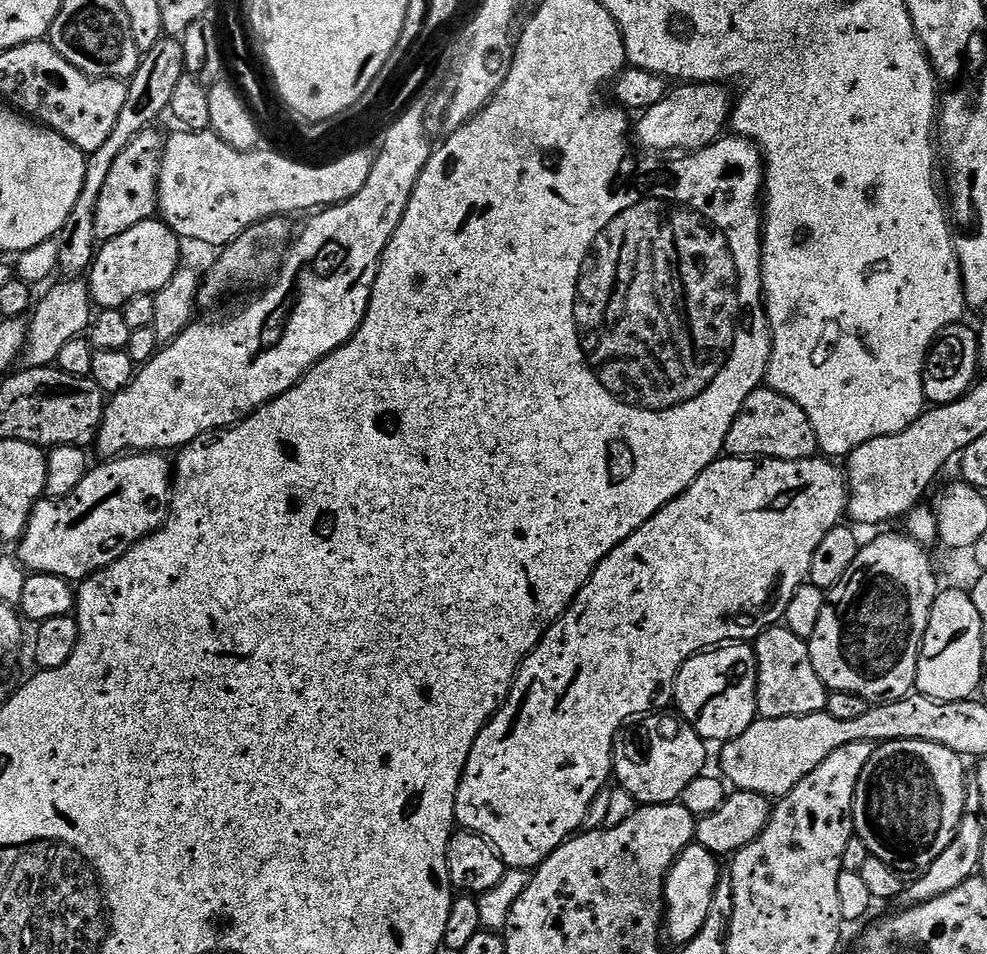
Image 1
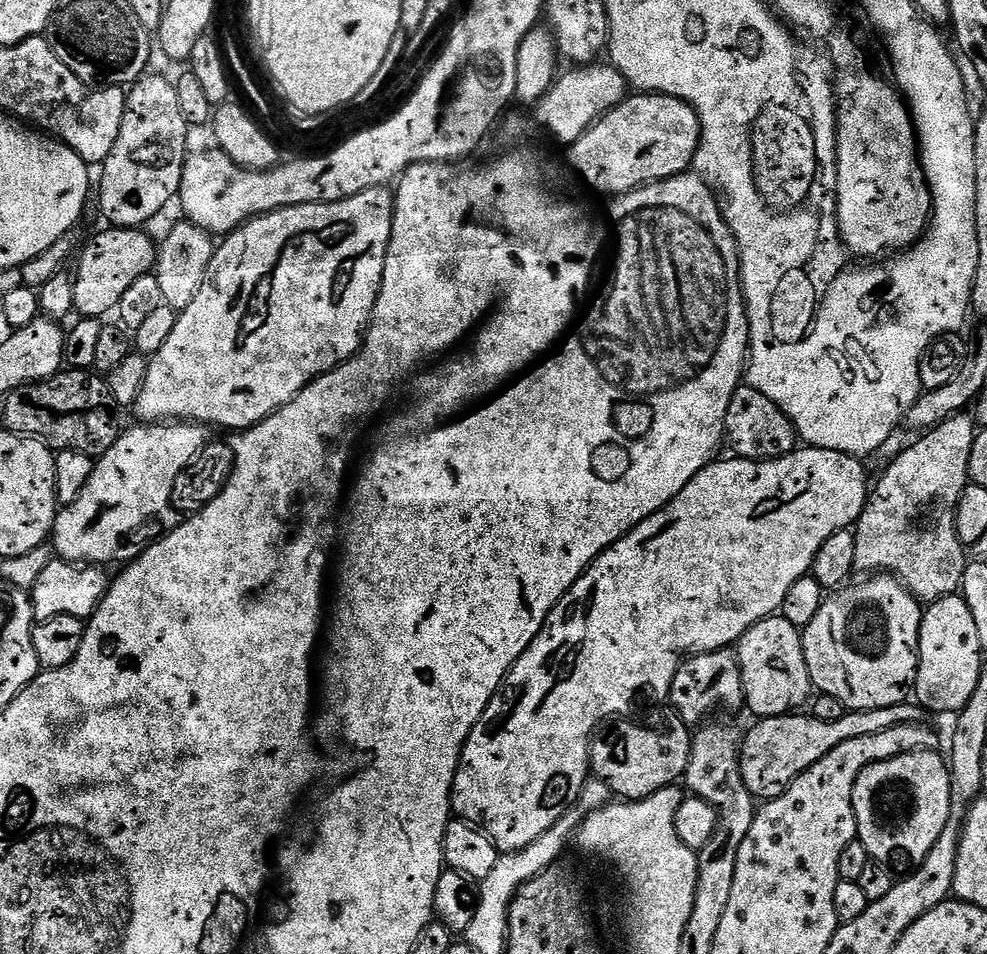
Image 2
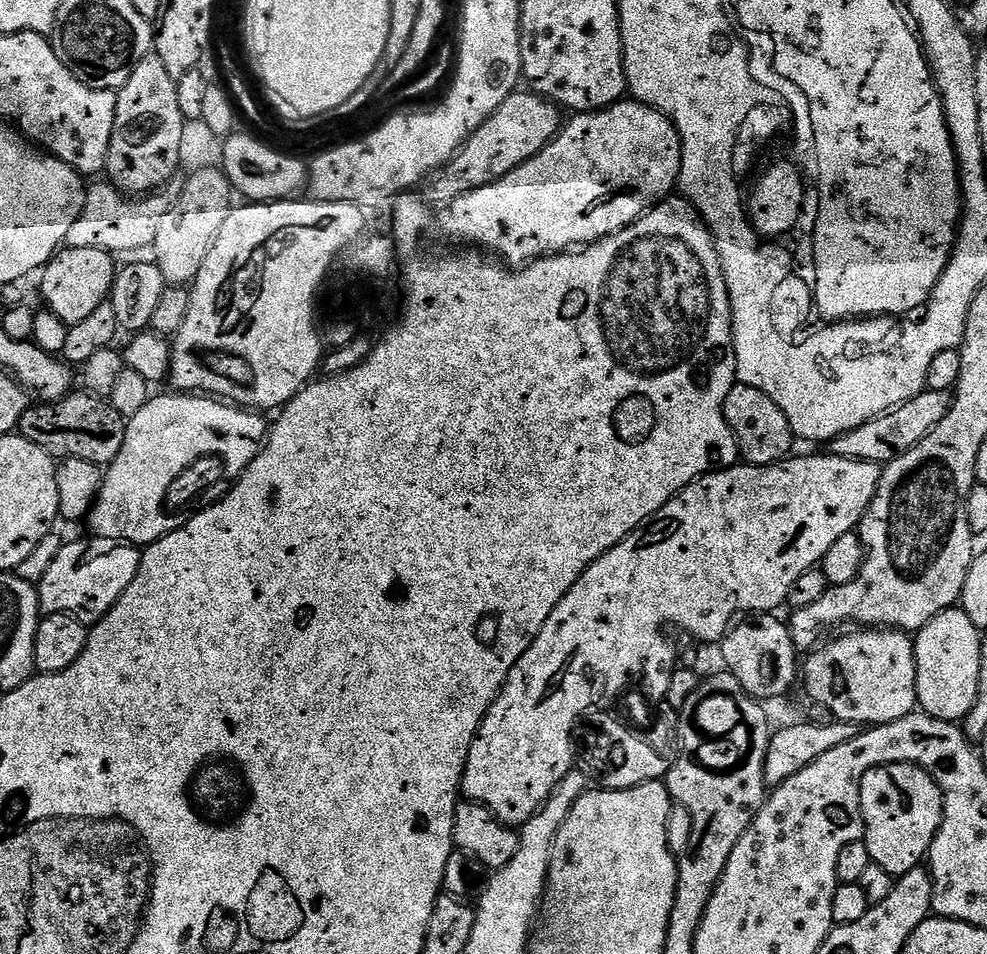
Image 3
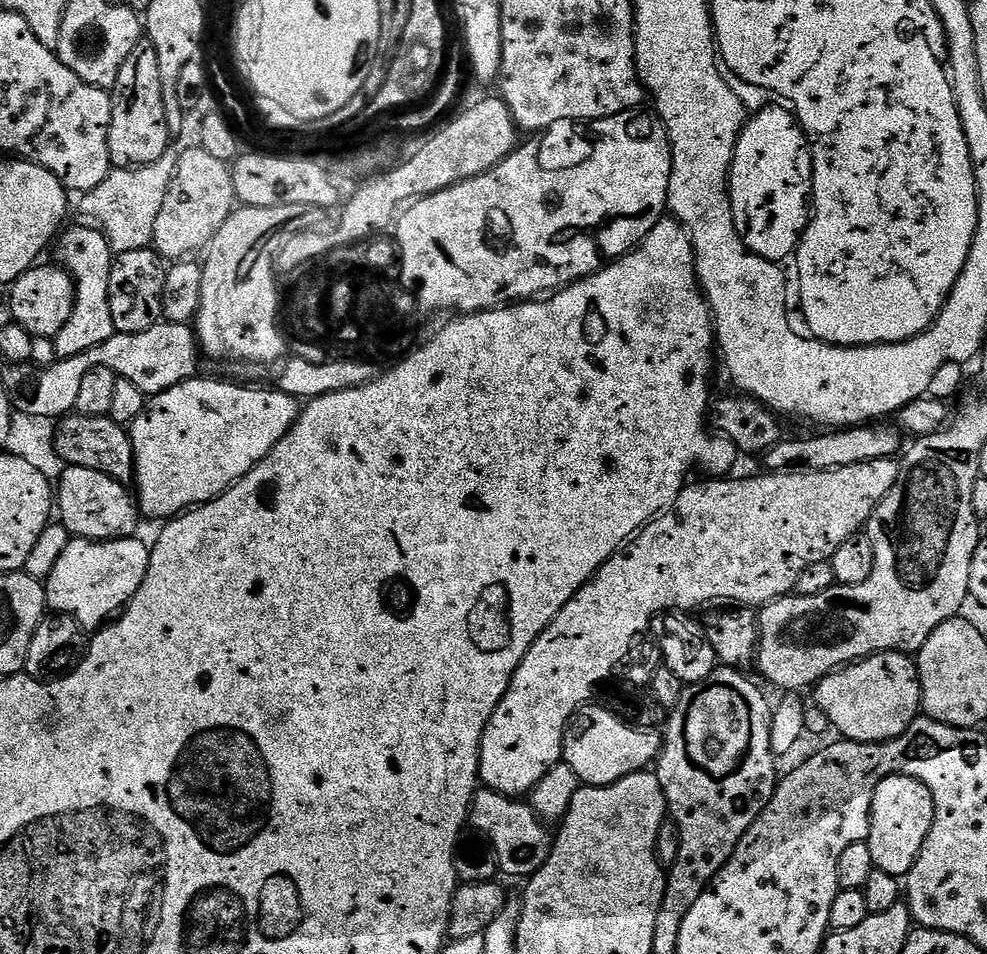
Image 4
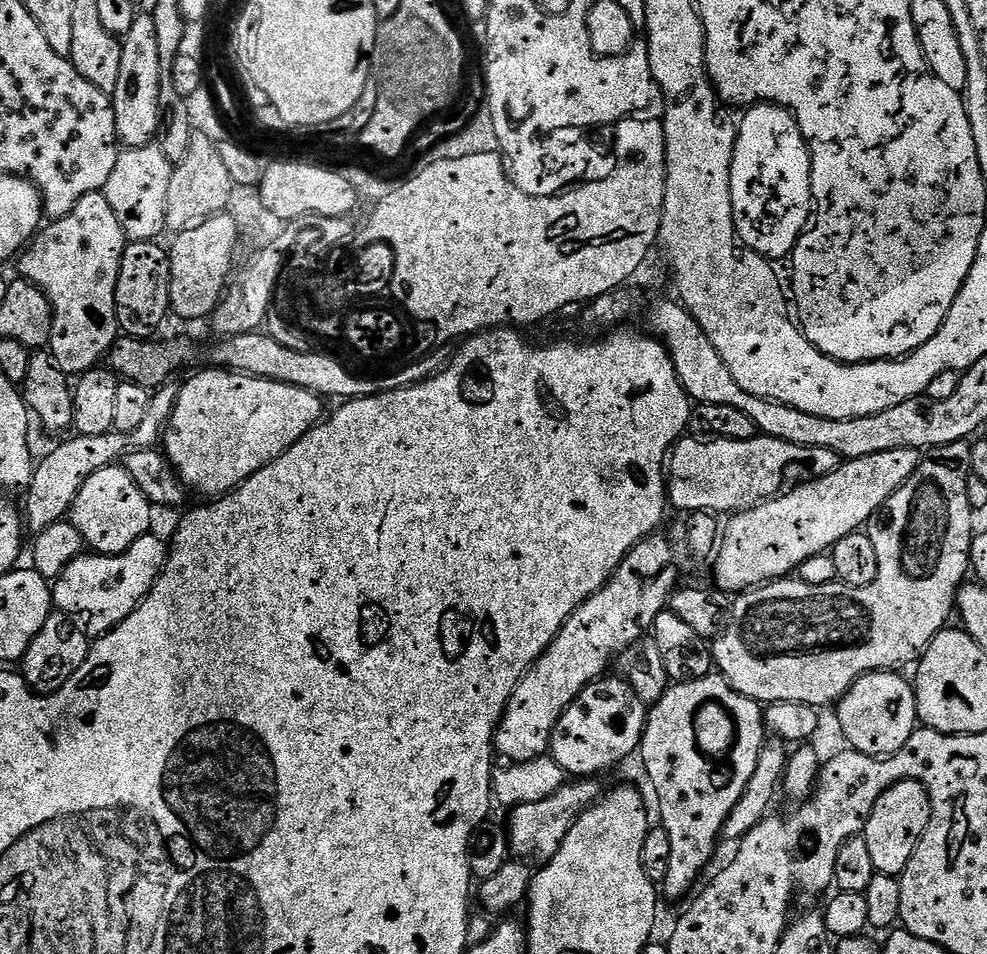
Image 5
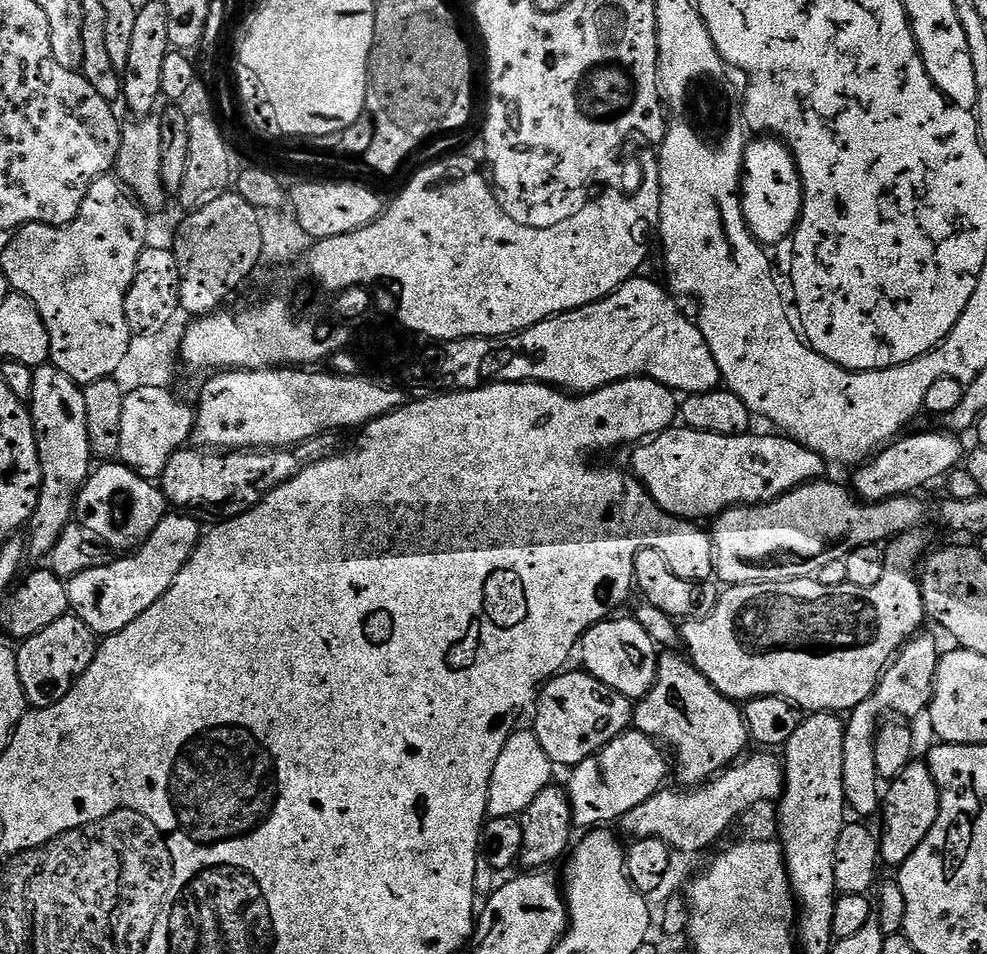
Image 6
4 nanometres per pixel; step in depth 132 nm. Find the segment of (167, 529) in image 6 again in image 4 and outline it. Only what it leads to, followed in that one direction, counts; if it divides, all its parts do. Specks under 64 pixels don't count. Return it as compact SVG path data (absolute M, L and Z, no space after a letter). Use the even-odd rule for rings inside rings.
M140 538L122 540L69 539L66 550L58 558L54 570L50 570L44 584L47 607L53 613L74 618L85 630L99 629L105 622L111 621L123 609L124 605L130 602L130 598L134 598L134 594L138 594L138 586L142 586L142 578L146 578L149 551L149 545L147 543L144 545Z

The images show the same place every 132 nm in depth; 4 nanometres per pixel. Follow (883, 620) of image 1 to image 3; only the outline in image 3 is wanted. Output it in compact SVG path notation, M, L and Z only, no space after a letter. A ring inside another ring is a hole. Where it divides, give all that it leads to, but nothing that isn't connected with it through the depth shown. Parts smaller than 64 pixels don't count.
M869 628L867 630L852 630L849 636L837 635L835 638L829 639L819 650L813 651L807 657L808 660L802 664L802 684L808 687L809 701L812 704L821 704L826 706L826 710L830 710L836 715L837 721L845 724L854 724L857 726L875 726L877 724L889 724L890 722L898 722L898 718L906 718L910 713L917 711L916 703L916 645L913 637L907 632L893 630L890 628Z

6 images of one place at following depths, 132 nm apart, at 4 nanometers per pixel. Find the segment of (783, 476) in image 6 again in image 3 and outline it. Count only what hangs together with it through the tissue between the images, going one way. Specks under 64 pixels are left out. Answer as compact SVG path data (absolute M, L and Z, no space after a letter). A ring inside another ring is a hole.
M925 390L910 398L910 402L899 404L891 412L884 412L878 418L858 426L858 430L850 430L838 438L827 441L827 451L831 455L851 460L861 460L881 466L889 464L902 458L902 454L906 454L914 446L918 446L918 442L922 442L922 438L926 438L930 430L934 430L934 426L942 422L942 418L946 418L951 405L952 392Z

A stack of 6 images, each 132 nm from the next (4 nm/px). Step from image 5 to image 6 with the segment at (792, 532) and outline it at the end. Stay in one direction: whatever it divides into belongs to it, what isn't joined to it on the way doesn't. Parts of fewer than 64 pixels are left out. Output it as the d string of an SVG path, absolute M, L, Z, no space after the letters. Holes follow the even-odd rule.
M947 430L940 432L916 432L913 436L909 434L901 435L899 438L891 441L883 450L877 451L867 462L859 465L856 476L856 488L854 492L859 499L865 502L879 502L889 500L895 496L906 496L919 493L919 488L924 488L927 484L932 484L936 479L947 477L953 468L961 463L965 455L965 445L960 445L961 437Z

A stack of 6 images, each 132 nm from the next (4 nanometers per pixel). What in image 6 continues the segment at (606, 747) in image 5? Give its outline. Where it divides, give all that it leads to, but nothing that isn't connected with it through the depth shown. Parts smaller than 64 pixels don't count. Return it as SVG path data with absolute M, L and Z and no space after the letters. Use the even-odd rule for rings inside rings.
M565 670L539 689L534 712L535 708L534 731L538 742L542 742L542 750L546 750L553 765L575 766L629 731L634 704L583 670Z

